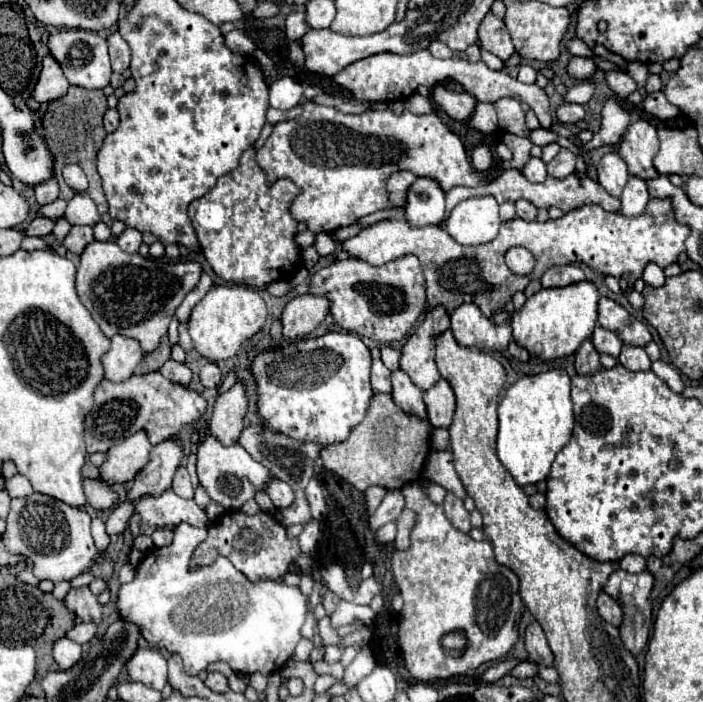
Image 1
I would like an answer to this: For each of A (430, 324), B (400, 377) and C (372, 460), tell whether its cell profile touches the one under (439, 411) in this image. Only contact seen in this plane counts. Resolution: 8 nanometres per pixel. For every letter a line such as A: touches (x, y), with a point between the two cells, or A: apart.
A: touches (432, 385)
B: touches (424, 404)
C: touches (430, 422)

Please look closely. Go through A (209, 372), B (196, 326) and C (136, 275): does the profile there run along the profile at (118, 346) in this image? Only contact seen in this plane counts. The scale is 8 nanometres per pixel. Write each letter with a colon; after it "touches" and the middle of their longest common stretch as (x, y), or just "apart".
A: apart
B: apart
C: touches (132, 338)

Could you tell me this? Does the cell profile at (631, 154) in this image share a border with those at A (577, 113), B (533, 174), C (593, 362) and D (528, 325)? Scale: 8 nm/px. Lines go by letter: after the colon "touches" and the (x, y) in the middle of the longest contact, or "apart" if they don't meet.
A: apart
B: apart
C: apart
D: apart

